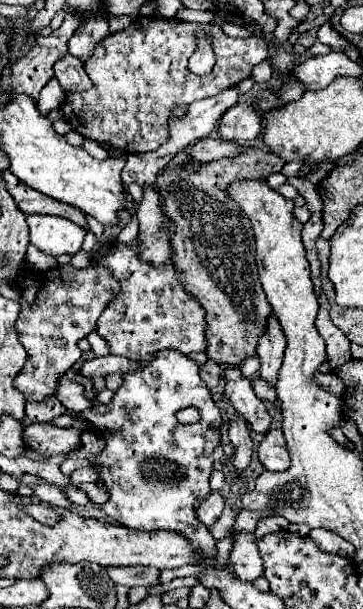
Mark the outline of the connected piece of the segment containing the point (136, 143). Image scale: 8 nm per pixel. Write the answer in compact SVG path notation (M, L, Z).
M137 17L127 29L113 33L105 37L101 43L95 45L93 53L83 61L83 67L89 75L89 79L95 83L91 91L69 91L65 95L65 101L61 105L63 119L71 123L71 127L81 133L87 139L93 139L97 143L107 143L113 149L119 149L123 153L143 153L143 151L155 151L163 141L169 137L169 115L175 107L187 107L195 99L205 99L221 93L223 89L239 85L243 79L247 79L253 71L253 67L267 59L267 45L261 37L229 37L221 31L219 25L201 25L201 31L207 31L213 37L213 49L217 55L217 63L209 75L195 75L189 71L189 57L193 55L197 47L195 33L199 31L197 23L167 19L167 17Z

